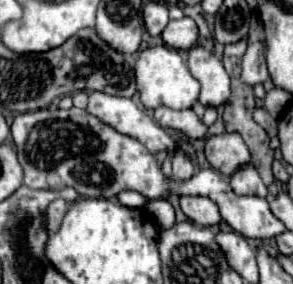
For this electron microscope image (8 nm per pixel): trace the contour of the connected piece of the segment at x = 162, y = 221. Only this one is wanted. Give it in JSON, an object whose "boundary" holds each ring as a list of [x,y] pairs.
{"boundary":[[[166,198],[148,200],[144,208],[156,217],[160,227],[164,230],[176,223],[175,209]]]}

